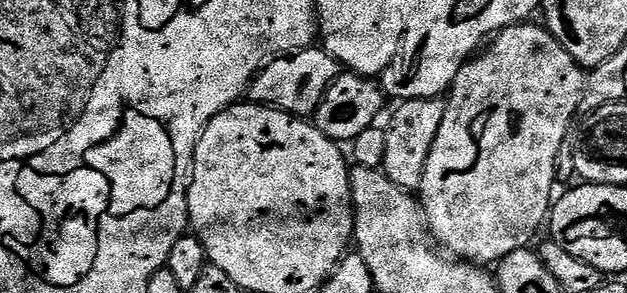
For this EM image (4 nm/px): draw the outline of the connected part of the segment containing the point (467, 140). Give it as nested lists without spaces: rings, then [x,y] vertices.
[[[533,24],[509,25],[492,38],[493,46],[489,50],[486,48],[480,55],[465,62],[465,66],[453,80],[453,87],[447,94],[443,124],[439,127],[439,135],[435,135],[431,155],[427,155],[427,167],[423,171],[423,183],[419,190],[421,209],[425,212],[425,224],[429,226],[434,242],[446,254],[482,267],[488,266],[490,264],[488,261],[499,263],[507,255],[511,255],[511,251],[519,251],[532,246],[537,228],[540,225],[542,228],[546,224],[551,212],[551,202],[555,197],[553,184],[557,181],[557,156],[565,145],[565,136],[568,135],[569,128],[571,128],[570,133],[574,128],[573,116],[578,116],[581,97],[585,93],[586,70],[578,65],[577,60],[565,50],[563,43],[559,43],[559,39],[555,39],[555,35],[549,32],[544,24]]]

